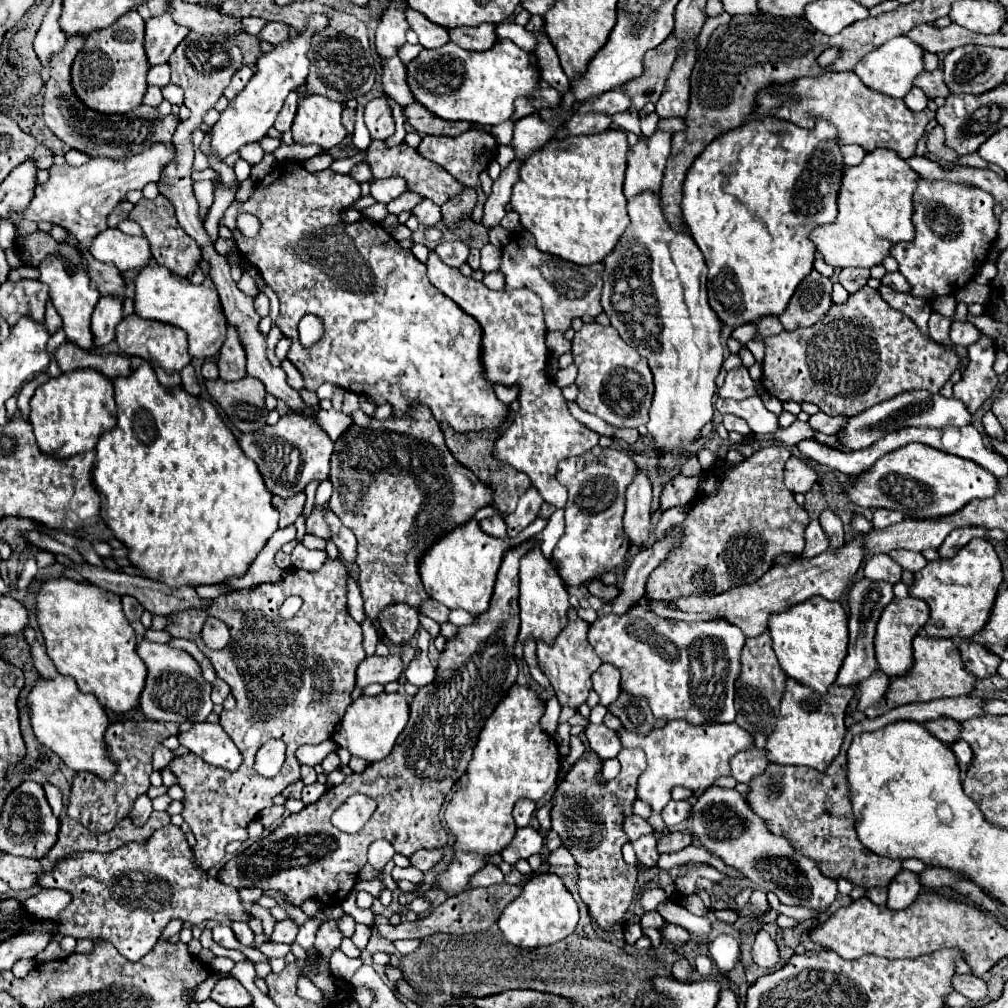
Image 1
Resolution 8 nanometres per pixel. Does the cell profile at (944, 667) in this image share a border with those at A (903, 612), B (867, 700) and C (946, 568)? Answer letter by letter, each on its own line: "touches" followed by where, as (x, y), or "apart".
A: touches (913, 659)
B: touches (881, 699)
C: touches (938, 637)

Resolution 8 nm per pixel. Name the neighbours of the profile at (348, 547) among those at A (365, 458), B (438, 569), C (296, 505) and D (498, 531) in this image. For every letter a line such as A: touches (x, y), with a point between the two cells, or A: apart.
A: touches (348, 527)
B: apart
C: apart
D: apart

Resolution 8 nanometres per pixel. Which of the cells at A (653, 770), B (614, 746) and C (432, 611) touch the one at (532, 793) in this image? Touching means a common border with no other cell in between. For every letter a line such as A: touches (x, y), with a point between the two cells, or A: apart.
A: apart
B: apart
C: apart

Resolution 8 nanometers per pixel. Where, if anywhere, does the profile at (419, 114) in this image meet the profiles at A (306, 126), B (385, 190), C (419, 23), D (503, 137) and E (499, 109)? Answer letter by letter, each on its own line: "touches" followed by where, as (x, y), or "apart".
A: apart
B: apart
C: apart
D: apart
E: touches (442, 117)

